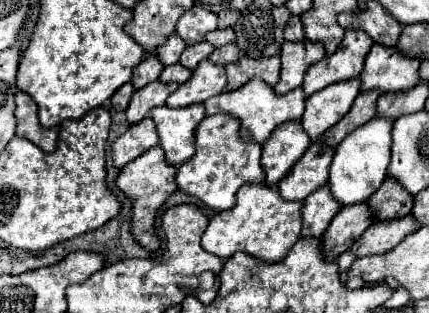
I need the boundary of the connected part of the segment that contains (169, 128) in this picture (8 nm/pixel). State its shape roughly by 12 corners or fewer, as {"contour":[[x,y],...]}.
{"contour":[[203,105],[157,107],[151,119],[169,165],[195,153]]}

